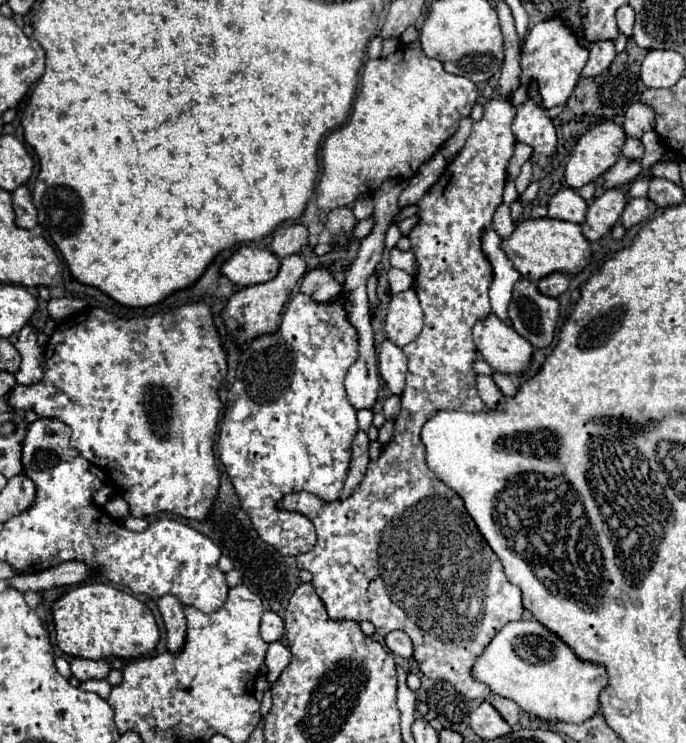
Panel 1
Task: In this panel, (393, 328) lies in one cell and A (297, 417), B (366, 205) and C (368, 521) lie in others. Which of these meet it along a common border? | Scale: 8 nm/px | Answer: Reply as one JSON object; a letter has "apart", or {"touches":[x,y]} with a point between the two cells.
{"A":"apart","B":"apart","C":{"touches":[423,318]}}

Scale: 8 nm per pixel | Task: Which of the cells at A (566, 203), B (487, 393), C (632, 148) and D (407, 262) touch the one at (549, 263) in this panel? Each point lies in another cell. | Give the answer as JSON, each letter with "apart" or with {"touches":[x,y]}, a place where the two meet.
{"A":{"touches":[563,220]},"B":"apart","C":"apart","D":"apart"}

